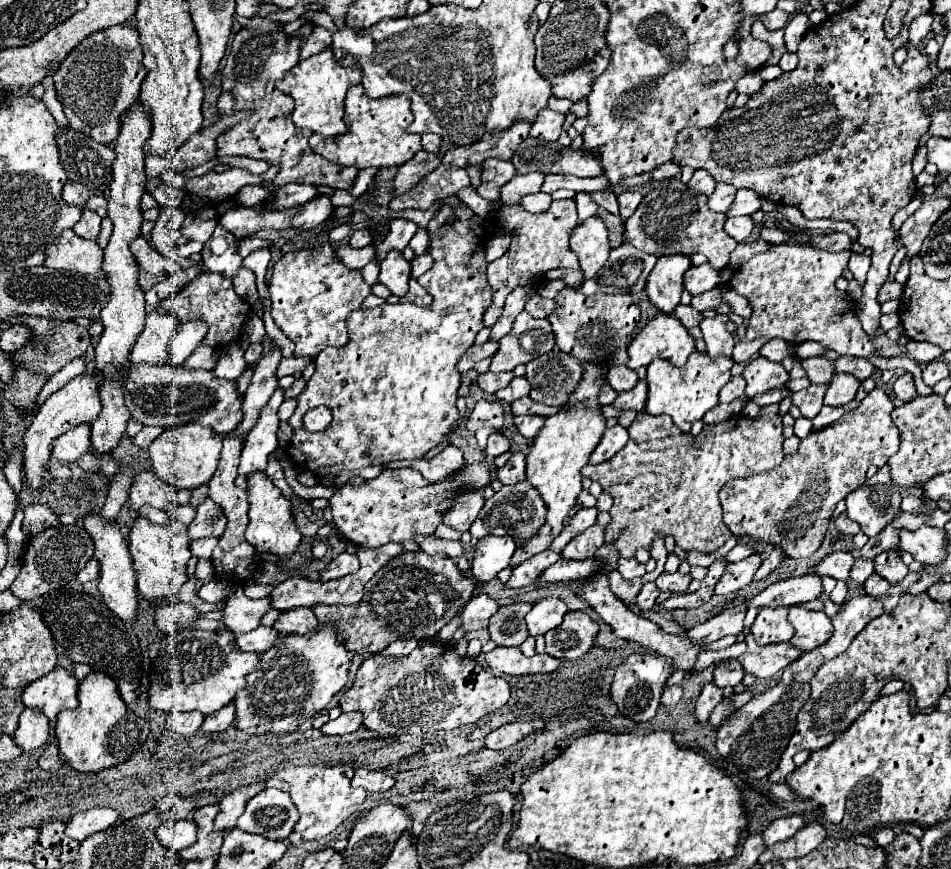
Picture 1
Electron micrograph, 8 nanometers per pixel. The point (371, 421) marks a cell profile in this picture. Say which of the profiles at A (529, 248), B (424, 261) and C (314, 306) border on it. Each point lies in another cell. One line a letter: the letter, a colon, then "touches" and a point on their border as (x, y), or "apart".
A: touches (490, 293)
B: touches (431, 268)
C: touches (347, 331)

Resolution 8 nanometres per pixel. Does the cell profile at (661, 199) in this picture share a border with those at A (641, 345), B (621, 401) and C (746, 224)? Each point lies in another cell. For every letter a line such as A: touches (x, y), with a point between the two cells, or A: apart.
A: apart
B: apart
C: touches (726, 233)

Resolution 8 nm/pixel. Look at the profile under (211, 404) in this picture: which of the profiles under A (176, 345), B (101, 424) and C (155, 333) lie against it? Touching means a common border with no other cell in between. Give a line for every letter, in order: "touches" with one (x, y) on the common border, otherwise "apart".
A: touches (176, 365)
B: touches (124, 397)
C: touches (150, 365)

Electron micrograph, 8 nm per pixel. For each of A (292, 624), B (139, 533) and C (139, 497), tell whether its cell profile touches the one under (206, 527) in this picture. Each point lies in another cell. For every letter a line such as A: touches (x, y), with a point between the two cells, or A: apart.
A: apart
B: touches (187, 534)
C: apart

